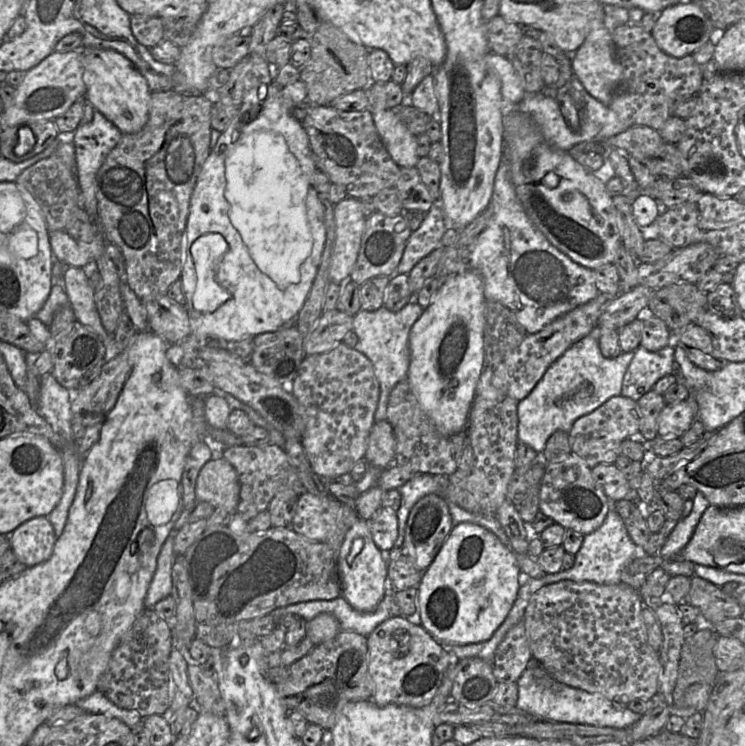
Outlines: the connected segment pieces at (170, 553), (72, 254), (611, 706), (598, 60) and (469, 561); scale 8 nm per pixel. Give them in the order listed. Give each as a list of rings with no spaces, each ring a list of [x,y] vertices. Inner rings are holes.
[[[171,535],[166,539],[160,550],[156,571],[144,600],[145,608],[153,608],[157,602],[171,595],[174,558],[173,536]]]
[[[66,230],[50,232],[52,253],[61,263],[73,267],[85,267],[96,263],[96,259],[106,251],[104,235],[98,233],[93,241],[83,244],[74,240]]]
[[[533,658],[518,679],[517,685],[516,707],[545,720],[599,727],[627,728],[642,717],[642,715],[630,710],[627,705],[611,701],[600,693],[591,693],[555,680]]]
[[[604,26],[591,30],[582,45],[571,56],[572,70],[584,88],[604,105],[611,101],[619,87],[623,70],[612,42],[611,29]]]
[[[474,523],[455,525],[417,586],[421,625],[435,638],[450,645],[487,641],[504,622],[519,590],[520,567],[515,554],[488,529]]]

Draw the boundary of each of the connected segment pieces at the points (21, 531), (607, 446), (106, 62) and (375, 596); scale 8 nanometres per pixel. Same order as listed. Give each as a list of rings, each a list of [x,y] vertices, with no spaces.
[[[47,516],[24,522],[8,536],[15,556],[28,568],[43,563],[51,556],[56,539]]]
[[[622,395],[613,396],[594,411],[579,417],[569,432],[571,453],[577,454],[592,468],[597,464],[613,464],[621,455],[621,443],[639,434],[638,403]]]
[[[83,47],[85,99],[101,112],[122,134],[139,132],[147,123],[151,90],[134,64],[112,49]]]
[[[359,519],[347,532],[336,553],[337,570],[341,586],[341,595],[357,611],[372,612],[383,599],[387,589],[387,564],[381,550],[375,545],[369,524]]]

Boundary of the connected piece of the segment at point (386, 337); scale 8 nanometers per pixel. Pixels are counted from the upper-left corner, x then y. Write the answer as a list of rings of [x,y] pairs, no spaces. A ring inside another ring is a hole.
[[[413,299],[398,312],[391,312],[382,306],[375,311],[360,310],[353,317],[352,331],[358,336],[355,349],[371,361],[380,385],[380,396],[374,416],[375,422],[387,420],[389,395],[397,383],[407,379],[410,364],[409,334],[423,311],[424,309]]]

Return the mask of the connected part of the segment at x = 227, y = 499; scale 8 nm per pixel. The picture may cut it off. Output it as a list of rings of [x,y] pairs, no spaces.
[[[212,458],[198,474],[196,499],[232,514],[236,512],[239,502],[240,484],[237,472],[225,458]]]

